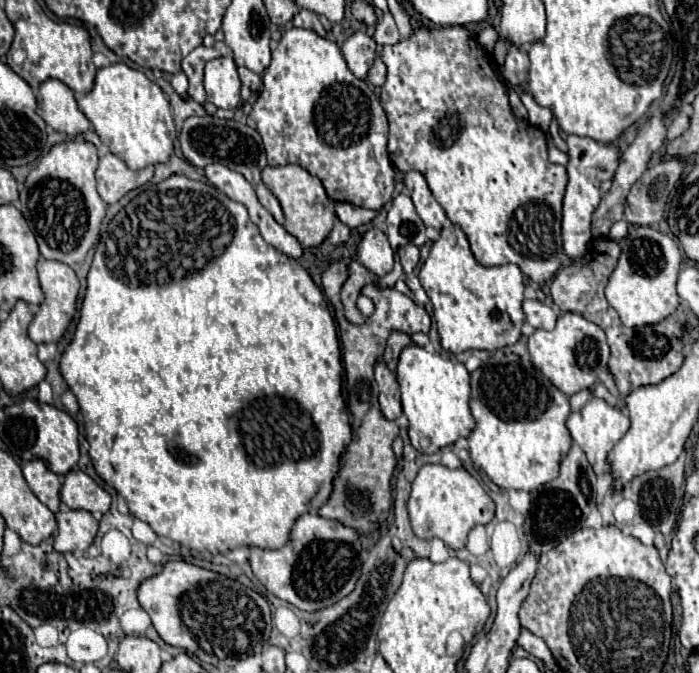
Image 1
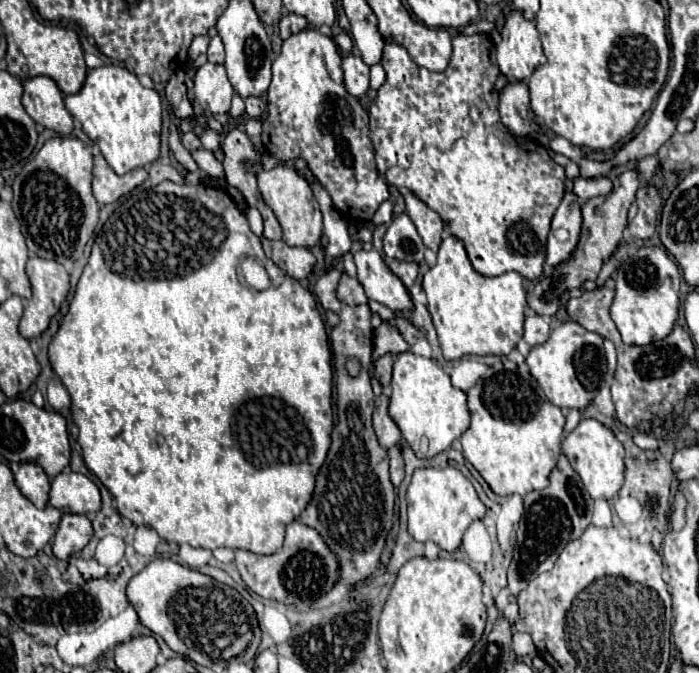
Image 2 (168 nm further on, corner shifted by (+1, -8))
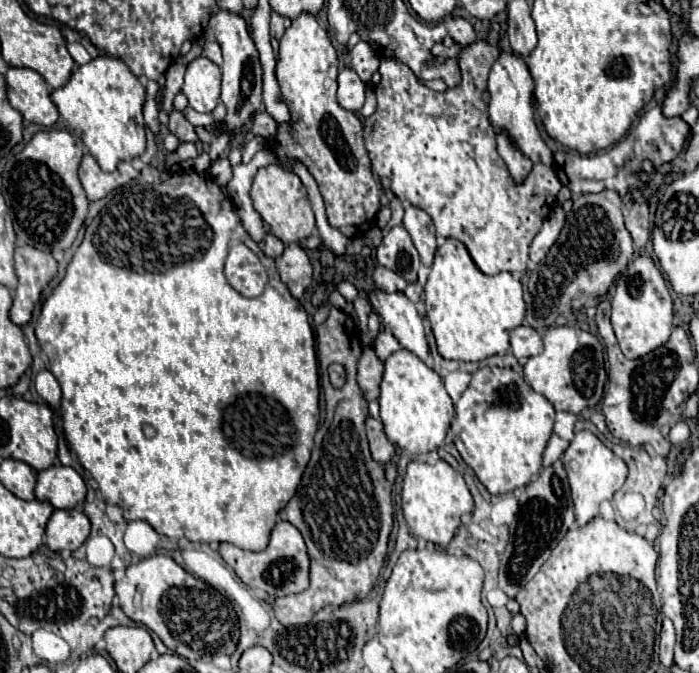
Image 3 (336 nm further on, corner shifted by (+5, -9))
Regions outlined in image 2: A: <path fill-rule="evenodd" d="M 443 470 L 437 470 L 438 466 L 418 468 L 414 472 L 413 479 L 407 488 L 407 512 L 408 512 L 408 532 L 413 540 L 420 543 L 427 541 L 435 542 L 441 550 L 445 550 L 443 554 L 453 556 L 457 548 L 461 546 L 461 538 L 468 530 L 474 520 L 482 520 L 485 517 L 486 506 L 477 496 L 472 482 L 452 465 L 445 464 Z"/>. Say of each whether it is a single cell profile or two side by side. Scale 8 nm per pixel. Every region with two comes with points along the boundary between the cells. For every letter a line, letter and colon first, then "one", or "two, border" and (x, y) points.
A: one

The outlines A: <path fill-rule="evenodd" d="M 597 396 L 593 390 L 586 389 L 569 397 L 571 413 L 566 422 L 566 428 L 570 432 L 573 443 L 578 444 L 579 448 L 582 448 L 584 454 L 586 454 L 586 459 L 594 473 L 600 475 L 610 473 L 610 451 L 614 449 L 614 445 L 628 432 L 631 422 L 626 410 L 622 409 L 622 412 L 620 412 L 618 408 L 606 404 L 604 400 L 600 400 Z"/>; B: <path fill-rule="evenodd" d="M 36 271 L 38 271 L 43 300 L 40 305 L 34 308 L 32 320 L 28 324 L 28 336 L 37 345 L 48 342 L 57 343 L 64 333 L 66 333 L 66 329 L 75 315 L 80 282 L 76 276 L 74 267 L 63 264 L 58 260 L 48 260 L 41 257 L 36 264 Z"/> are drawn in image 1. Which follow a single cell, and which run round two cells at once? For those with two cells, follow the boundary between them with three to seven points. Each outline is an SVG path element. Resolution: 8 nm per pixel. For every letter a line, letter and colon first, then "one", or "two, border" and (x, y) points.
A: two, border (595, 395), (577, 411), (571, 411)
B: one

